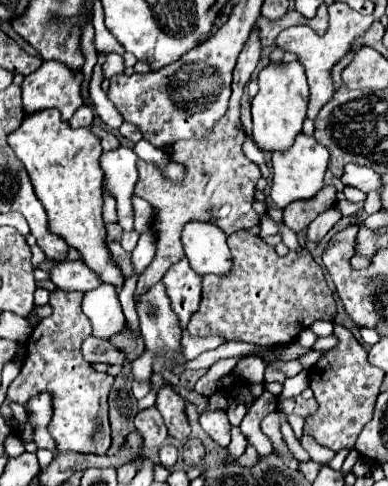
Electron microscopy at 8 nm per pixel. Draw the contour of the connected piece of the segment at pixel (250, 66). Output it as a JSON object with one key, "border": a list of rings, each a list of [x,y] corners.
{"border":[[[253,29],[253,35],[249,35],[245,43],[245,51],[241,51],[237,59],[237,67],[233,71],[233,93],[229,99],[229,109],[217,123],[213,135],[203,141],[177,141],[171,147],[171,159],[179,159],[187,167],[187,175],[181,183],[169,183],[157,175],[157,169],[145,161],[137,161],[139,179],[135,183],[135,195],[147,199],[155,207],[155,221],[153,227],[157,229],[157,255],[153,263],[145,269],[141,279],[137,281],[135,297],[141,291],[147,291],[153,283],[161,281],[165,271],[177,263],[183,257],[183,245],[181,245],[181,231],[183,225],[189,221],[209,221],[215,223],[225,235],[231,235],[241,229],[249,229],[259,225],[261,217],[253,209],[253,195],[255,185],[261,177],[259,165],[249,161],[243,153],[243,143],[247,139],[243,125],[241,125],[241,97],[247,81],[251,79],[251,73],[257,67],[261,55],[259,37]]]}

